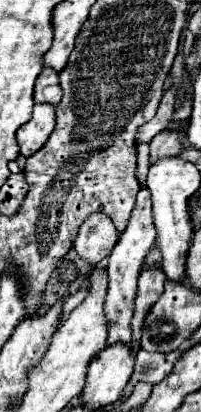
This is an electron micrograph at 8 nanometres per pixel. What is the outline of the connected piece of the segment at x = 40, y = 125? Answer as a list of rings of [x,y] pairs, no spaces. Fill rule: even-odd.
[[[34,104],[32,118],[24,126],[20,126],[16,132],[16,140],[20,144],[20,154],[28,158],[34,152],[38,152],[46,144],[48,136],[52,134],[54,124],[56,124],[54,106]]]

